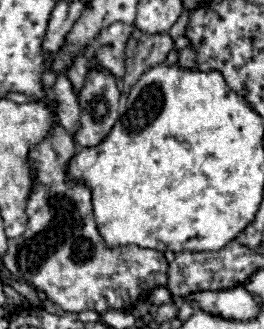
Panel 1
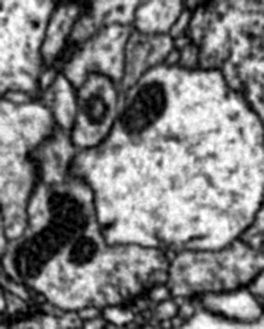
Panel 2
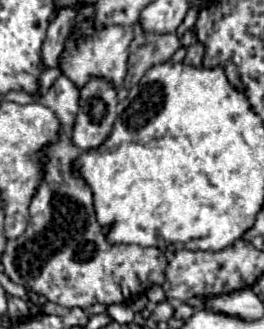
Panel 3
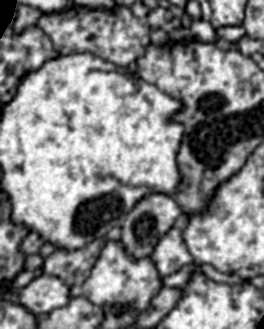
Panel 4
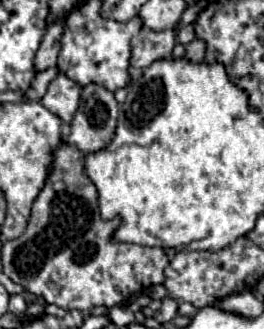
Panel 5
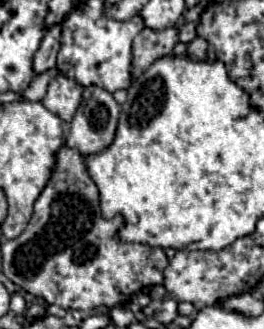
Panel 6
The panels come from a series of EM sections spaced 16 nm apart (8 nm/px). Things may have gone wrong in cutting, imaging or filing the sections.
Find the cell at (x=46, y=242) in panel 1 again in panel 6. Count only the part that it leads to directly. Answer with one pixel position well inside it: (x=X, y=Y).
(x=70, y=255)

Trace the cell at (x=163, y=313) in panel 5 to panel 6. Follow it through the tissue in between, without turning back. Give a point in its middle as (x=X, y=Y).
(x=168, y=313)

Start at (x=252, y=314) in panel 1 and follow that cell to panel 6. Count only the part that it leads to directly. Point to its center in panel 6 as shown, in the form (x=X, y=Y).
(x=250, y=307)

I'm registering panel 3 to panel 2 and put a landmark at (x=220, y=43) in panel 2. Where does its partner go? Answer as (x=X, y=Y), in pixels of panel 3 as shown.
(x=223, y=43)

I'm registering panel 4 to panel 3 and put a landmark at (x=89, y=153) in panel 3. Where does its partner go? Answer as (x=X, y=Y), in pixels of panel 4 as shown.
(x=167, y=192)

